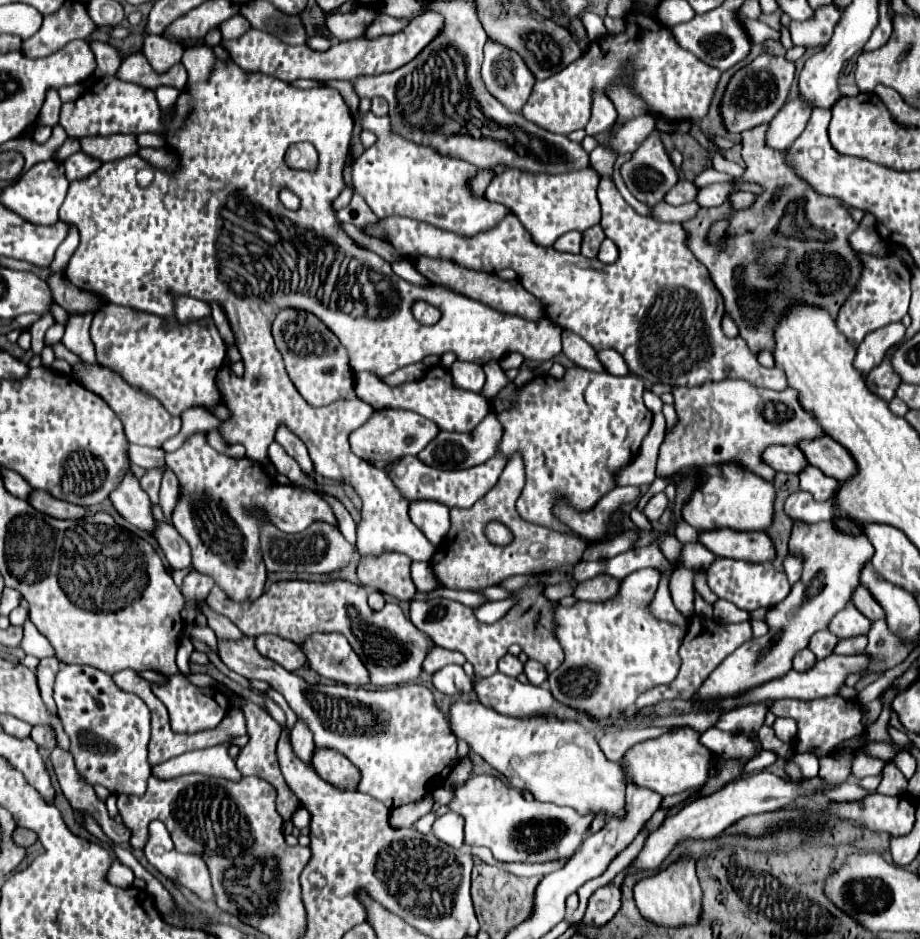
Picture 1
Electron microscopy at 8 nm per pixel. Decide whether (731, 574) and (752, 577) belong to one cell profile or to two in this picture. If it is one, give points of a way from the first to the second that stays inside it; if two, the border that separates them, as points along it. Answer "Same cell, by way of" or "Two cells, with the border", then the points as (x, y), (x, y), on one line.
Same cell, by way of (741, 574)

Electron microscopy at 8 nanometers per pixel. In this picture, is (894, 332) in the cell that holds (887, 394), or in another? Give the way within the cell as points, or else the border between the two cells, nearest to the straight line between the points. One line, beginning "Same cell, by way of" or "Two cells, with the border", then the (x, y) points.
Two cells, with the border (865, 376), (867, 376), (873, 369), (875, 369), (877, 365), (880, 365), (883, 362), (883, 359), (889, 355)

